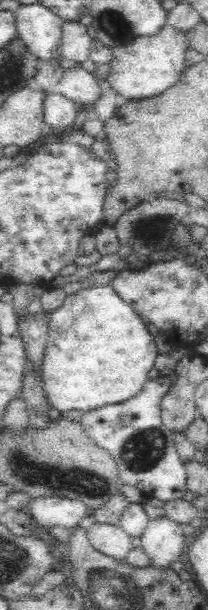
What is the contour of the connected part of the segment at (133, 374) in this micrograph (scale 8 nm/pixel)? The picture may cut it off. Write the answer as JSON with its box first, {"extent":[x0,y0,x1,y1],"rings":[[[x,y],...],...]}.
{"extent":[41,285,158,413],"rings":[[[110,285],[88,287],[69,294],[58,310],[49,313],[49,317],[49,337],[41,381],[48,402],[56,410],[82,410],[85,413],[101,406],[124,402],[142,390],[158,355],[155,337],[132,306],[124,302]]]}

